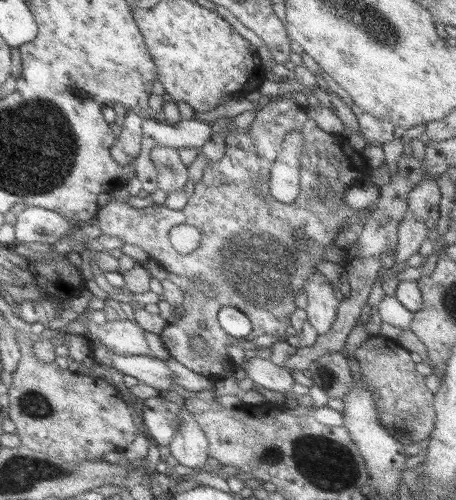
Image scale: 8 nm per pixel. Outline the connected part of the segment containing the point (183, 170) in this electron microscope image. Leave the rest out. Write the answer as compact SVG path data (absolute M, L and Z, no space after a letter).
M156 146L151 151L152 167L157 174L157 188L166 195L180 192L188 182L188 166L186 166L177 150L169 147Z

